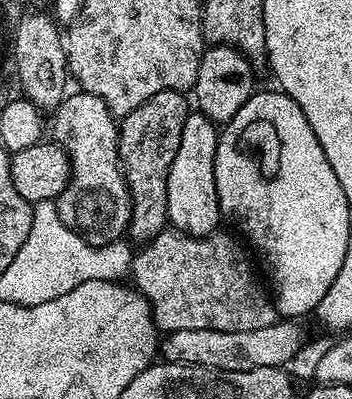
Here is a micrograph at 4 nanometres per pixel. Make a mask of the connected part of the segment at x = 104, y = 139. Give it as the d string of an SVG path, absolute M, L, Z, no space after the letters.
M82 90L72 91L64 96L58 108L54 109L49 120L49 132L53 135L54 143L66 152L71 159L71 177L67 188L55 201L61 216L61 222L69 226L80 236L86 236L91 244L109 244L120 239L127 232L127 224L131 220L131 196L127 193L127 184L123 180L123 169L119 166L119 130L116 117L93 94Z

